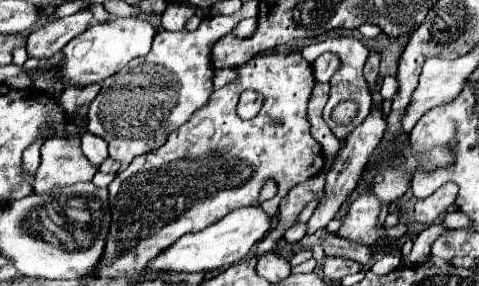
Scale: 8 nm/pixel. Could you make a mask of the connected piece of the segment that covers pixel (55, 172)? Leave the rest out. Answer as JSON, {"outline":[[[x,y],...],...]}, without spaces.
{"outline":[[[69,122],[65,138],[49,138],[41,146],[41,166],[35,176],[35,192],[47,194],[55,186],[89,182],[97,168],[89,164],[79,148],[79,126]]]}

